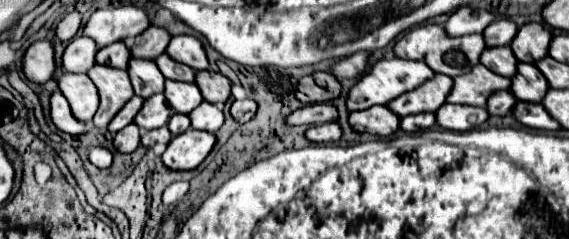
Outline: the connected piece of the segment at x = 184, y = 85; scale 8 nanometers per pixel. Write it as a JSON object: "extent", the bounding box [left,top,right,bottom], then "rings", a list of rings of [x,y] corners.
{"extent":[164,80,202,114],"rings":[[[166,80],[164,96],[170,102],[170,106],[180,114],[190,114],[202,102],[202,94],[200,94],[198,86],[188,84],[188,82]]]}

